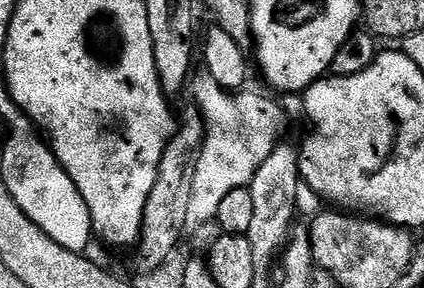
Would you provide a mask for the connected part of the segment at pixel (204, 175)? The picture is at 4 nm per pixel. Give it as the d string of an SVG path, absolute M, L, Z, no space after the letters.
M206 73L196 74L190 80L198 110L203 116L203 148L197 161L197 173L193 173L193 189L189 200L188 228L203 227L215 223L217 208L222 199L233 189L250 187L257 169L273 153L280 142L279 130L283 127L283 111L271 99L258 95L252 89L237 92L225 90Z

